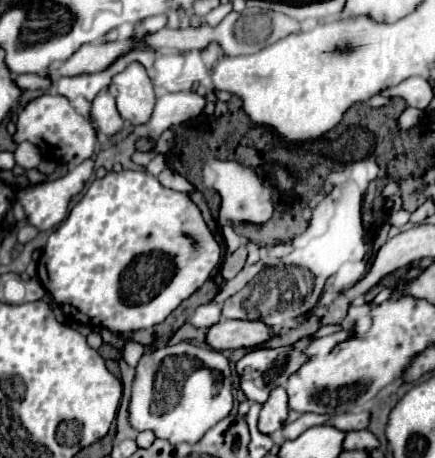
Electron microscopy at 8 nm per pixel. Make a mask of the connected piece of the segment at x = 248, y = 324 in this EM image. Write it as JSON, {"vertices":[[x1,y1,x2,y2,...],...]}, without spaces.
{"vertices":[[219,321,207,329,205,341,211,349,239,349,257,347,269,339,269,327,259,321]]}

